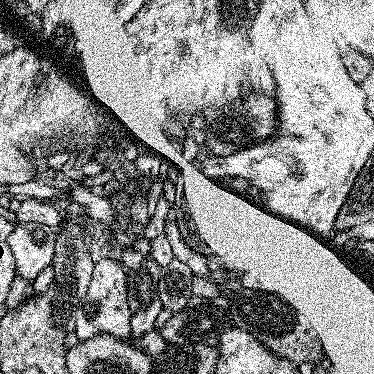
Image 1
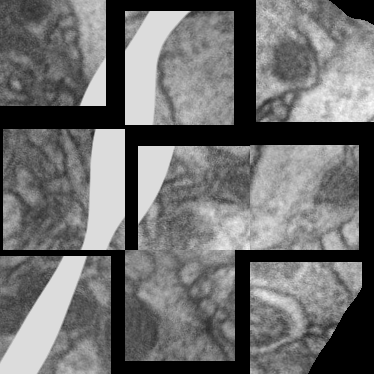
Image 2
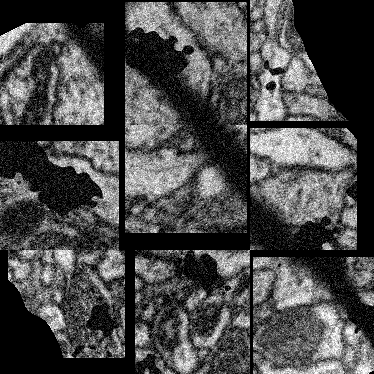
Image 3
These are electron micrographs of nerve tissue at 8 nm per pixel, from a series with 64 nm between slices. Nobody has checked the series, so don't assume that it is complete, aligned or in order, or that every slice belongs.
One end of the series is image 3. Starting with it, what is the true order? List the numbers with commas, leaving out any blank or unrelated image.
3, 2, 1

